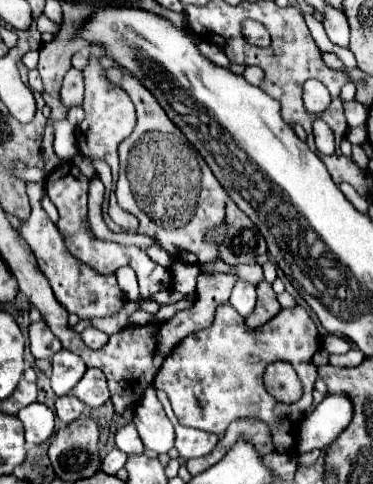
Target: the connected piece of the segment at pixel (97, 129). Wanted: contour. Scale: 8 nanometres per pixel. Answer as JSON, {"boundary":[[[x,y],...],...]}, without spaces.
{"boundary":[[[90,46],[90,60],[88,66],[82,70],[84,72],[84,82],[86,82],[86,92],[84,92],[84,112],[86,118],[82,120],[82,124],[76,126],[76,142],[78,142],[78,150],[82,156],[94,160],[104,160],[110,168],[118,168],[118,144],[128,138],[136,126],[136,112],[134,112],[134,104],[128,98],[128,94],[110,84],[104,78],[104,68],[98,64],[98,58],[102,58],[104,52],[98,46]]]}

